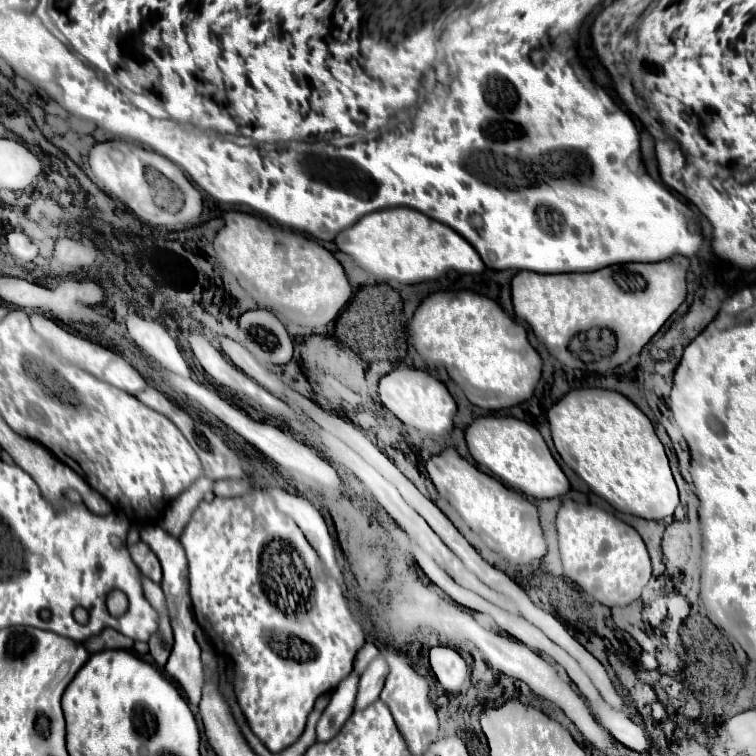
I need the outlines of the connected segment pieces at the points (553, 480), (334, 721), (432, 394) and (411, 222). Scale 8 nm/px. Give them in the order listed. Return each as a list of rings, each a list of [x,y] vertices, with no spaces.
[[[481,416],[465,430],[465,440],[473,460],[479,466],[491,470],[507,486],[533,498],[555,498],[569,492],[567,476],[551,456],[539,430],[527,422],[511,416]]]
[[[353,670],[333,690],[331,702],[329,702],[329,706],[325,708],[325,712],[321,714],[321,718],[317,722],[317,740],[319,742],[331,740],[341,730],[345,720],[353,714],[357,688],[359,688],[359,672]]]
[[[399,366],[391,374],[379,380],[379,396],[383,406],[393,412],[405,426],[411,426],[429,436],[445,436],[453,430],[453,418],[457,414],[457,404],[447,392],[445,384],[423,370]]]
[[[387,208],[367,214],[349,230],[337,234],[335,244],[369,274],[381,280],[397,280],[401,284],[435,280],[447,270],[459,270],[461,274],[477,274],[485,270],[483,260],[463,236],[413,208]]]

